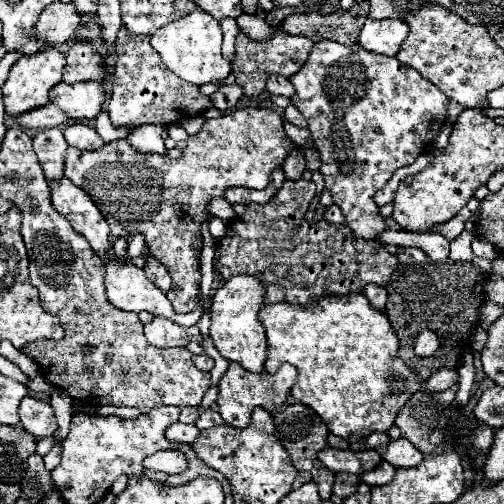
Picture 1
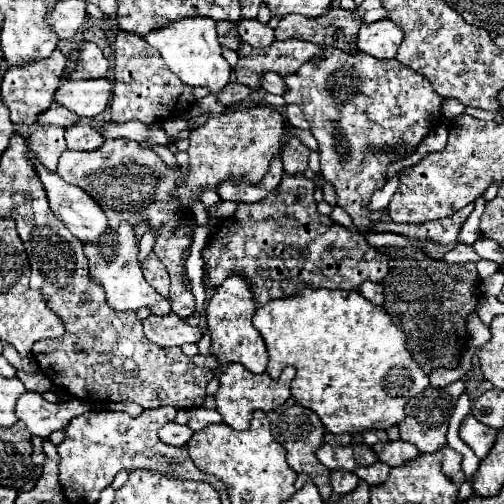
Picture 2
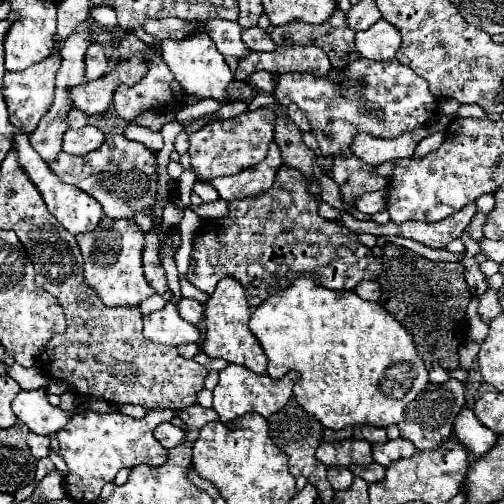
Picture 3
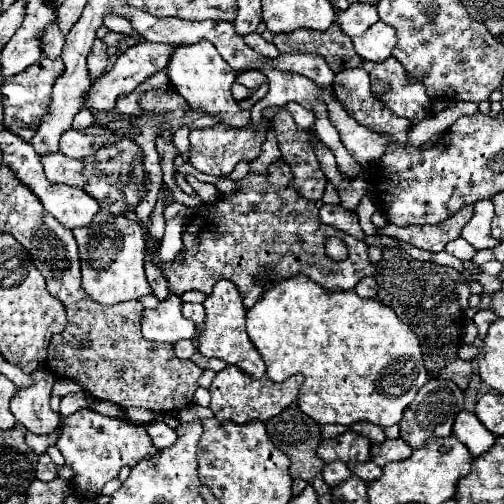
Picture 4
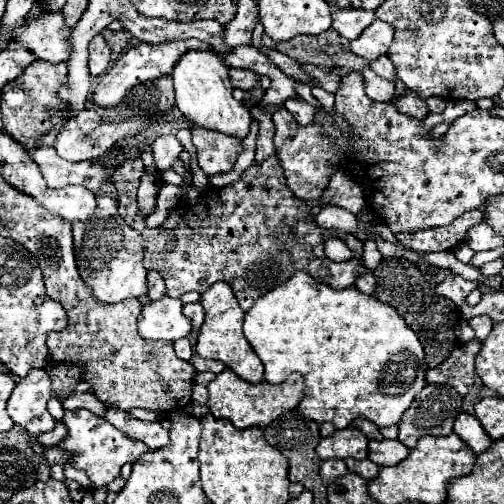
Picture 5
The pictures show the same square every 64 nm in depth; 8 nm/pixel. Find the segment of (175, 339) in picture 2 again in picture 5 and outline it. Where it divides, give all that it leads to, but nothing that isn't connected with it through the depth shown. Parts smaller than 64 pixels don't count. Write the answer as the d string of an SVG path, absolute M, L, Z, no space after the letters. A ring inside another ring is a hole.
M164 296L158 302L150 302L142 308L138 318L138 332L146 340L176 342L192 332L192 322L182 314L182 302Z

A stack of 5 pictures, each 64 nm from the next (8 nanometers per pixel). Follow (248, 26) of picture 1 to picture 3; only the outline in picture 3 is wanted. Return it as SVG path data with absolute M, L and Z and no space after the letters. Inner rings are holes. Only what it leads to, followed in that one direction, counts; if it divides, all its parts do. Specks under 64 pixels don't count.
M252 26L248 30L242 30L242 40L250 50L258 50L258 52L270 52L276 50L276 44L272 42L270 34L258 26Z

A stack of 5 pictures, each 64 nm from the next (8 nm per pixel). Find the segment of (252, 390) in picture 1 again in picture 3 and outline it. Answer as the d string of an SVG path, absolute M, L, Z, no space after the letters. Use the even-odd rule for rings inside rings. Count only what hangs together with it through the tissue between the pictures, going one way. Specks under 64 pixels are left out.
M228 364L228 368L224 368L220 372L220 382L214 388L214 410L218 412L220 420L224 424L234 422L236 418L248 414L248 412L258 412L262 416L270 416L274 412L278 412L292 396L292 386L296 384L298 374L292 370L288 372L284 378L280 380L272 380L268 374L254 374L250 370L246 370L244 366L236 366L236 364Z

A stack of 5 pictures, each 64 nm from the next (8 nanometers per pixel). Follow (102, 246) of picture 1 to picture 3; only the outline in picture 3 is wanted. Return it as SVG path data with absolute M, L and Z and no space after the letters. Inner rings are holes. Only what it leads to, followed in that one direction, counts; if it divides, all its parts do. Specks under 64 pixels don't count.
M16 132L16 136L14 136L14 148L18 150L20 166L28 172L30 180L36 184L36 188L38 188L40 194L44 196L44 202L46 202L50 214L52 214L70 234L78 236L78 234L84 234L84 232L94 232L94 230L100 226L100 220L104 218L102 206L100 206L92 196L88 196L86 192L82 192L80 188L72 188L72 186L64 184L62 180L58 180L58 176L52 176L52 172L48 172L48 164L46 164L44 160L40 160L40 156L38 156L38 154L34 152L34 148L30 146L26 134Z

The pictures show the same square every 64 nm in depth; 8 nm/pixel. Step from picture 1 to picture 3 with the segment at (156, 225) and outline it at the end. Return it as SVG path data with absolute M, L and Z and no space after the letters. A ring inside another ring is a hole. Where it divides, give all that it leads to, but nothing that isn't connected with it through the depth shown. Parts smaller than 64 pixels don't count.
M270 108L246 110L228 120L212 120L200 130L190 134L190 158L194 174L200 182L208 182L218 176L238 174L262 162L266 158L268 146L274 140L276 114ZM122 134L106 136L104 144L88 156L72 156L60 152L56 162L50 164L52 172L66 184L82 188L86 194L96 198L108 218L132 220L138 212L152 218L158 202L158 158L140 142L126 140ZM180 298L178 300L178 312L180 312L180 316L186 320L186 322L192 322L192 324L198 324L200 320L202 320L202 312L204 312L204 308L202 308L202 304L200 302L196 302L196 300L192 300L192 298Z

